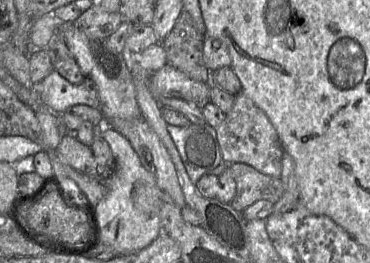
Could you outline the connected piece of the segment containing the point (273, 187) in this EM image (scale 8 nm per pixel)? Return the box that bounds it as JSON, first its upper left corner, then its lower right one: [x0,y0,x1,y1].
[229,163,283,212]

